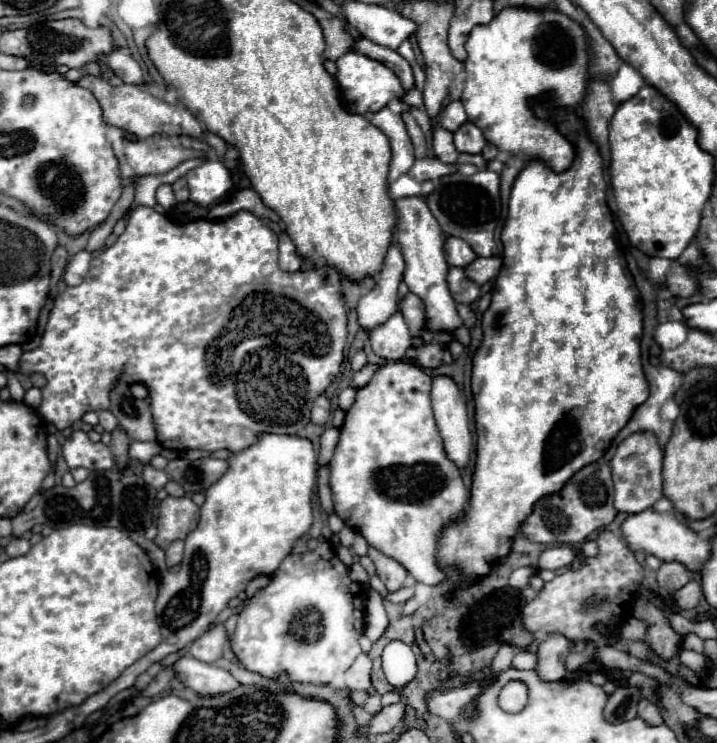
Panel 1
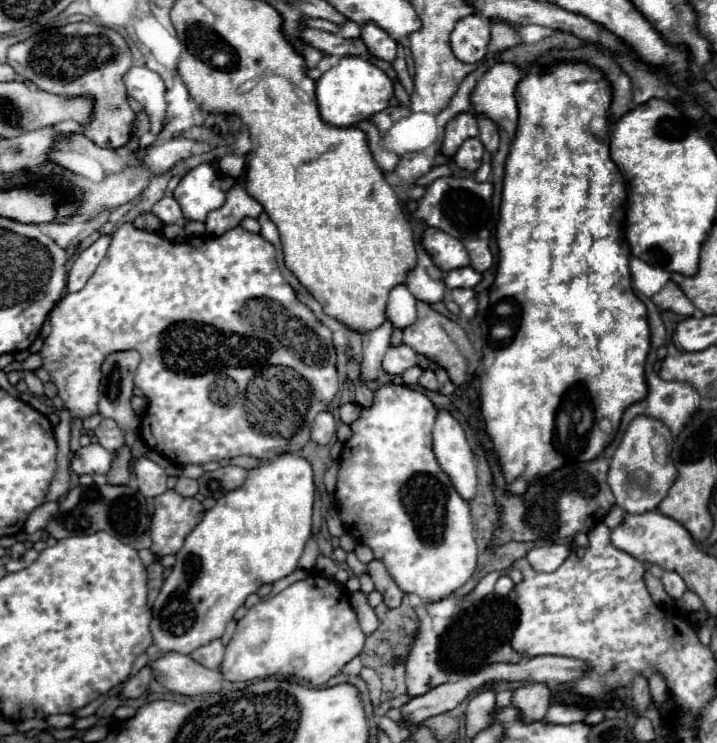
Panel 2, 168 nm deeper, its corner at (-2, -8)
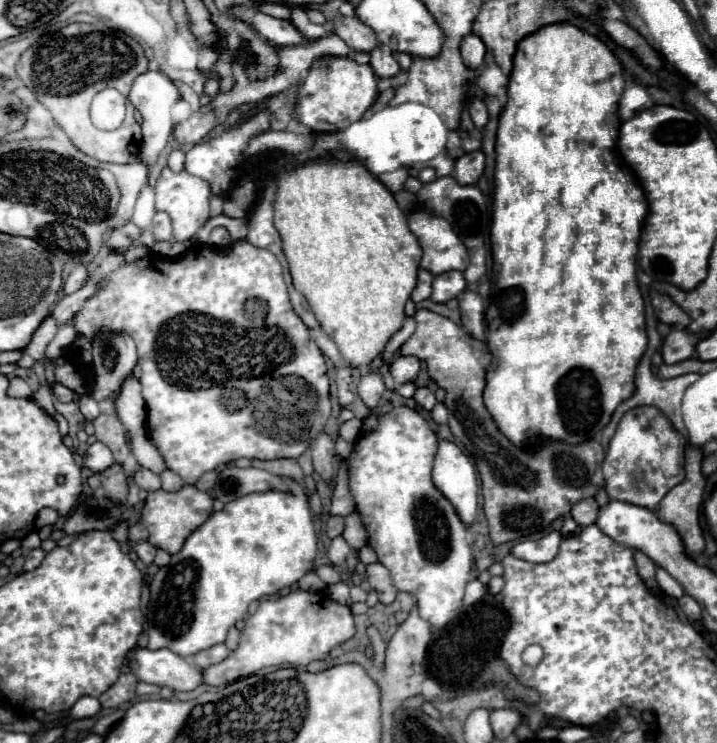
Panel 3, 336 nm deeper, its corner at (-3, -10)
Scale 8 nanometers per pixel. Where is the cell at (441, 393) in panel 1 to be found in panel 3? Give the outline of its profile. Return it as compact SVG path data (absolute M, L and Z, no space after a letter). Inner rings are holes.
M439 440L439 450L433 466L435 486L453 502L465 524L471 524L479 506L477 470L461 448L449 440Z

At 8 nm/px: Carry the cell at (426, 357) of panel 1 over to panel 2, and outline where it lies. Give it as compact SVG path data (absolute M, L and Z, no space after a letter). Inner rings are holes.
M426 370L426 372L420 376L418 384L420 384L420 386L424 386L426 390L434 390L434 392L438 392L438 390L440 390L440 384L438 384L438 380L436 380L434 372L430 372L430 370Z

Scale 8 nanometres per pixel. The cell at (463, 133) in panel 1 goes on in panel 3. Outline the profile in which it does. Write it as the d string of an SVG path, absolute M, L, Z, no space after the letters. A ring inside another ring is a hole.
M481 150L463 154L455 162L455 178L461 184L477 184L485 168L485 154Z

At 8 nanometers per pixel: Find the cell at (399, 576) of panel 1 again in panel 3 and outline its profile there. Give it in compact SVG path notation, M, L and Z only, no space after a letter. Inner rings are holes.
M379 562L369 564L369 566L367 566L367 580L369 580L369 584L379 592L379 600L381 600L383 604L391 604L391 602L395 600L397 590L395 590L395 586L393 586L393 582L391 582L389 570L387 570L383 564L379 564Z

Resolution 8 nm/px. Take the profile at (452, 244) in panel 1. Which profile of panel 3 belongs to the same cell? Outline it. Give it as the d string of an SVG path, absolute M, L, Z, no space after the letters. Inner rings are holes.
M417 208L409 216L409 228L423 248L421 268L437 276L449 270L465 270L469 266L465 244L453 234L449 222L443 218L433 218Z

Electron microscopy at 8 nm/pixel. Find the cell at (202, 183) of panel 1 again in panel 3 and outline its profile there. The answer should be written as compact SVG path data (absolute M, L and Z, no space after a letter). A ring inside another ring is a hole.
M165 168L157 180L155 196L157 196L155 208L167 212L173 220L173 238L175 240L191 240L197 234L197 230L205 224L205 220L211 216L209 214L209 198L211 198L209 182L199 176L187 174L185 170L175 174L169 168Z

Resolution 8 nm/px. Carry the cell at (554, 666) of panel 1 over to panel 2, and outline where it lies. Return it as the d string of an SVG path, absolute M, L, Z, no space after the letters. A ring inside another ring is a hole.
M530 684L514 690L512 706L518 708L518 716L522 722L542 720L548 710L550 688L546 684Z

